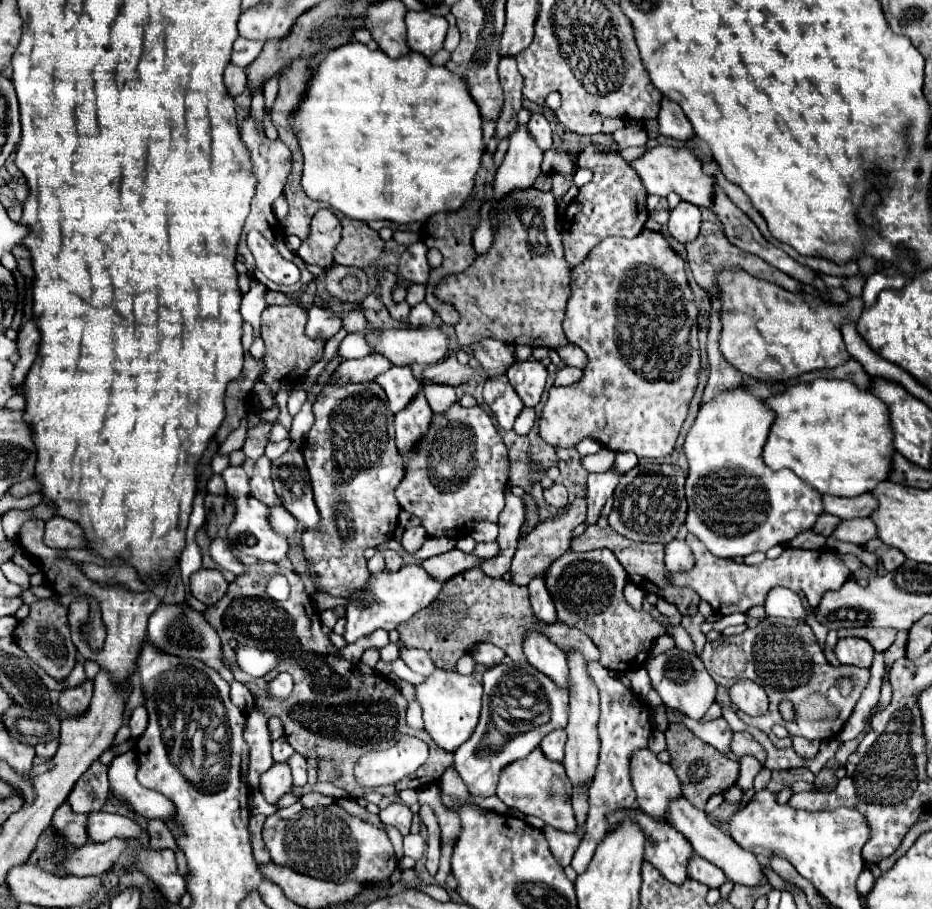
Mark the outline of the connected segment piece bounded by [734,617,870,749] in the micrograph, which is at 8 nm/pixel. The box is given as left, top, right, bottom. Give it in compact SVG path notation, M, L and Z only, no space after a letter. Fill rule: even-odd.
M780 617L778 623L770 623L768 619L764 619L758 627L746 629L744 633L736 635L734 643L738 643L746 653L744 677L762 685L770 699L770 709L764 715L760 715L760 717L740 715L740 719L744 723L764 731L778 749L790 747L792 741L778 739L776 735L772 735L774 723L784 725L790 731L790 735L800 735L810 741L832 739L836 733L840 733L861 695L842 697L836 687L836 679L842 675L848 675L848 677L854 675L856 693L862 693L870 679L868 669L850 667L850 665L830 665L810 629L810 625L804 623L802 619L782 619ZM784 699L788 699L794 707L794 719L790 723L780 715L780 709L778 709L778 705Z

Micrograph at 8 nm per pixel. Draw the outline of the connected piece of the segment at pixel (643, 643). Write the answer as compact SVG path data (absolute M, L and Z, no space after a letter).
M608 549L588 553L568 551L550 565L544 579L556 605L558 621L584 631L600 649L600 663L610 671L624 673L642 667L654 647L654 641L660 635L666 635L666 625L646 611L634 611L626 603L622 589L628 583L628 575Z

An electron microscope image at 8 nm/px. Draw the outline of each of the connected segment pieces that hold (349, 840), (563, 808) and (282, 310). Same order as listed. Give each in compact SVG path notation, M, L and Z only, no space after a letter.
M338 805L302 809L292 819L278 819L272 815L266 819L262 835L274 863L288 865L298 873L316 879L328 879L336 883L372 883L388 879L396 869L396 855L388 835L382 829L348 815Z
M540 747L532 751L528 757L518 759L510 767L504 767L500 771L500 783L496 789L496 795L508 805L524 815L536 815L544 823L562 829L562 831L576 831L576 819L570 803L572 783L568 783L568 775L564 771L562 763L550 761L546 755L542 755Z
M280 305L280 307L266 307L262 311L262 339L266 345L264 361L266 371L262 381L272 389L272 393L278 391L282 383L294 383L304 377L304 371L322 357L324 353L324 341L320 339L308 339L304 335L304 325L308 319L308 311L300 305Z

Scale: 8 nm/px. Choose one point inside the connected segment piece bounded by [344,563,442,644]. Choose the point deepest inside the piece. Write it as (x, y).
(390, 597)

